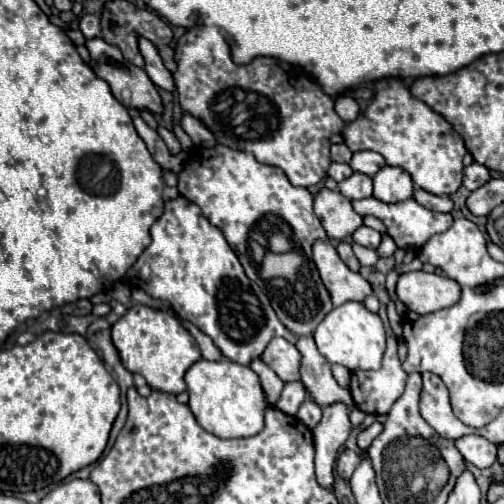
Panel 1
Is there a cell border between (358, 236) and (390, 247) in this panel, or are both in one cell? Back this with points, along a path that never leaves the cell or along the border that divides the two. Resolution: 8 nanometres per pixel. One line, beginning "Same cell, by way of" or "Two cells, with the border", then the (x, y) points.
Two cells, with the border (376, 250), (377, 247), (379, 247), (379, 245), (381, 244), (381, 235)

